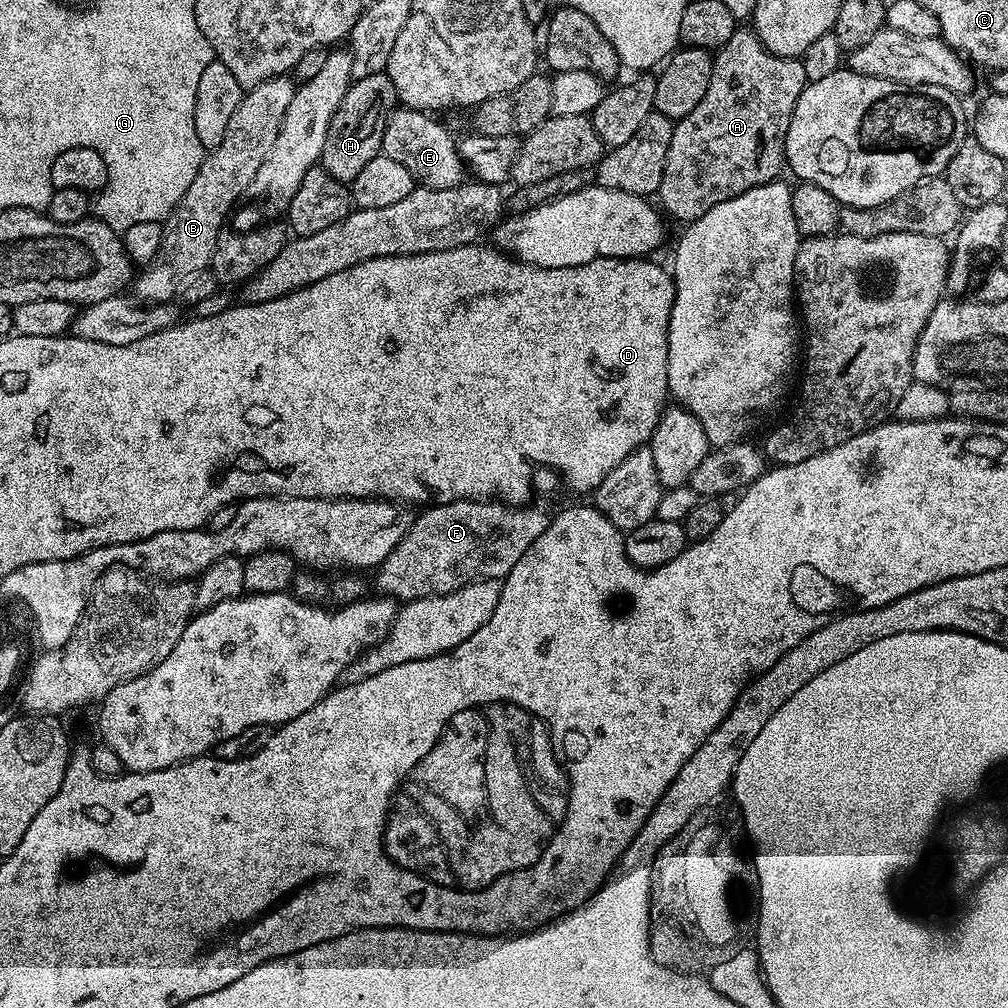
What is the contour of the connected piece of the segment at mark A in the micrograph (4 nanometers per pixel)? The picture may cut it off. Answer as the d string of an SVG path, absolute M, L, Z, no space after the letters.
M737 27L736 33L721 48L715 49L710 86L702 102L698 102L690 114L675 121L670 150L666 150L666 166L662 170L659 207L669 217L672 215L676 220L691 222L702 218L702 214L718 206L718 202L726 202L738 194L746 194L746 190L754 190L754 186L762 186L777 179L781 175L780 171L786 168L784 143L790 130L790 118L807 83L809 81L803 59L775 56L751 27Z

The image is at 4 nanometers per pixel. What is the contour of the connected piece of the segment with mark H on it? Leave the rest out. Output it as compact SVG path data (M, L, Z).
M387 71L370 74L361 80L353 79L330 122L330 130L326 130L326 146L322 146L319 167L343 184L351 185L360 171L375 156L381 155L383 132L397 104L394 82L390 82Z

